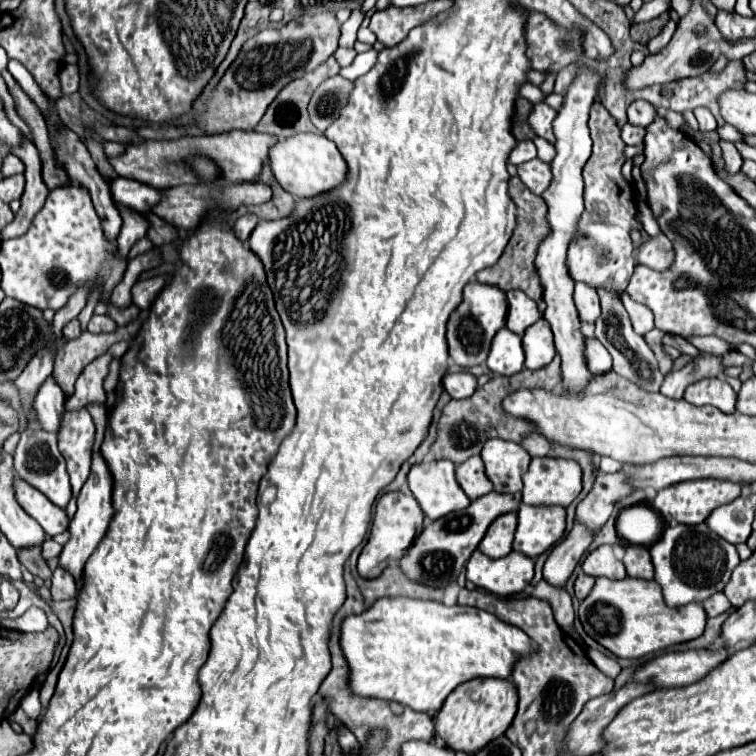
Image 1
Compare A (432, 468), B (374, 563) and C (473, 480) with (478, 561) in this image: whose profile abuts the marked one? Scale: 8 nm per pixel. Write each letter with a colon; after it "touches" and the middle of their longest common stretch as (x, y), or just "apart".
A: apart
B: apart
C: apart

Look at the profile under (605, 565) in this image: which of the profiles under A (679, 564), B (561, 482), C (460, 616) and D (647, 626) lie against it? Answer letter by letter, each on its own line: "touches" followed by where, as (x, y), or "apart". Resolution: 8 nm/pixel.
A: apart
B: apart
C: apart
D: touches (610, 578)

